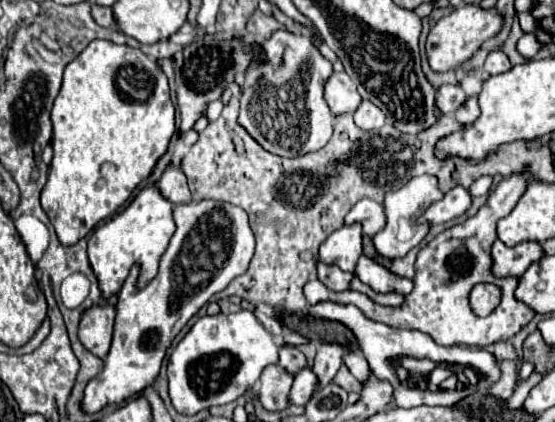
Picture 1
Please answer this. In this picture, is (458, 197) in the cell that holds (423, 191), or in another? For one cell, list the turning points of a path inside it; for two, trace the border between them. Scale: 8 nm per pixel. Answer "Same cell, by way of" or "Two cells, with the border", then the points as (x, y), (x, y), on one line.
Two cells, with the border (429, 226), (428, 222), (418, 223), (418, 220), (426, 212), (426, 209), (442, 199), (444, 194)

